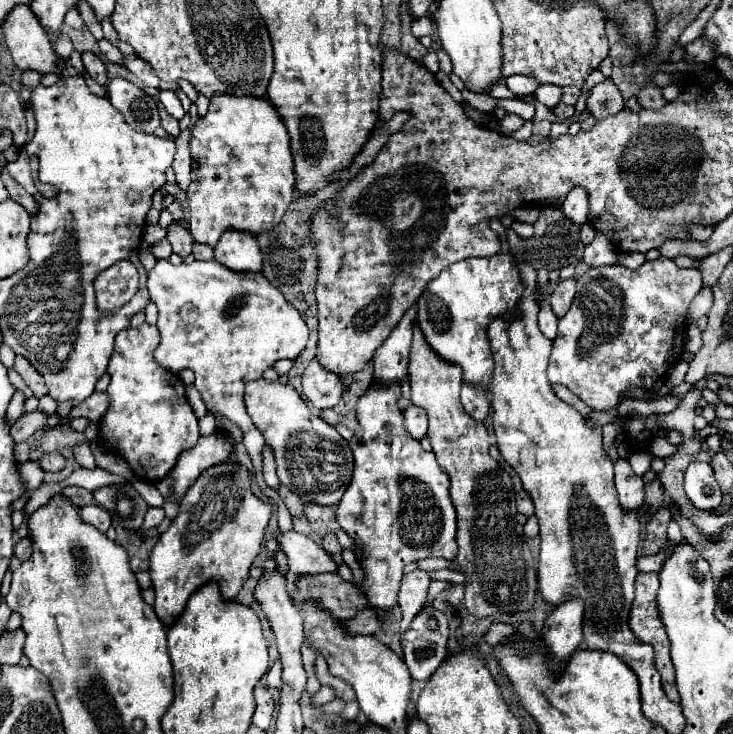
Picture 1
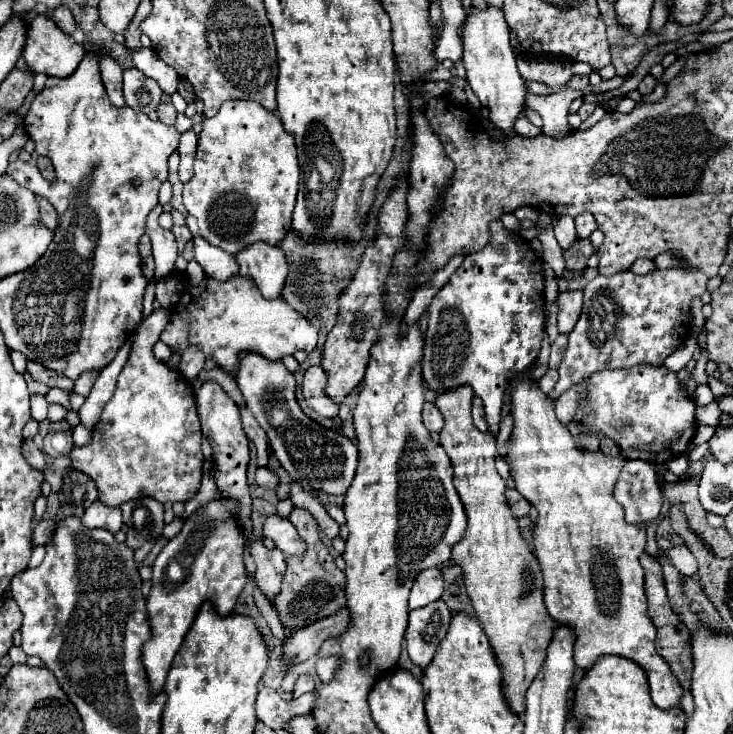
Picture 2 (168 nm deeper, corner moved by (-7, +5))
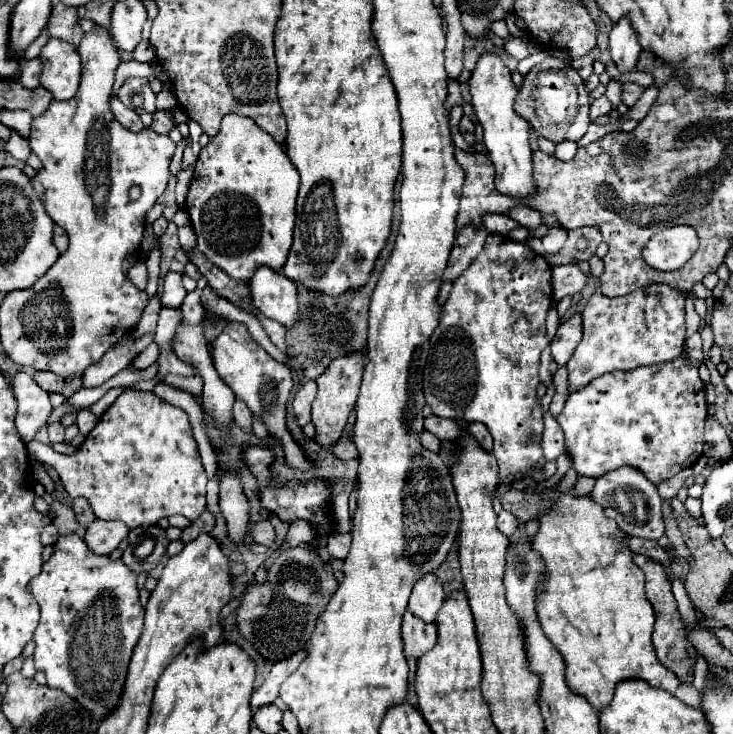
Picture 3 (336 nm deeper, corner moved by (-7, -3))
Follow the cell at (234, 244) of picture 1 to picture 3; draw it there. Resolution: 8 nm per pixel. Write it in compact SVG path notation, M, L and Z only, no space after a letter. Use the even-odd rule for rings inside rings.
M263 266L255 272L253 280L249 282L249 288L253 296L253 306L259 312L263 312L271 320L277 320L287 330L297 324L297 286L287 280L287 276Z

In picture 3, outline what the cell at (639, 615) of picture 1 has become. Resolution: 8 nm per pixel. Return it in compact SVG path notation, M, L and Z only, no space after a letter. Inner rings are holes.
M635 554L633 556L635 564L643 570L645 574L645 590L647 590L647 598L649 602L653 604L655 608L655 630L653 630L653 646L655 646L655 652L657 652L657 658L683 682L683 684L691 684L693 682L693 668L695 668L695 662L697 662L697 652L693 648L693 644L689 642L687 638L687 632L685 632L685 626L681 622L681 616L679 616L679 610L677 610L677 602L673 598L673 592L671 592L671 580L667 578L667 572L665 568L647 558L647 556L641 556L641 554Z

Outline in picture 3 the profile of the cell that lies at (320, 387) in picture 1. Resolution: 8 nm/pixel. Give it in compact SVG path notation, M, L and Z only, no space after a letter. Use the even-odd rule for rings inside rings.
M307 382L293 398L293 412L295 412L295 422L299 426L305 426L311 422L311 404L317 394L317 382Z

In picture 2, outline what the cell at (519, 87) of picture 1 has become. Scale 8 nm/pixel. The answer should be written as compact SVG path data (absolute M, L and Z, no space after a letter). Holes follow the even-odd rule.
M523 54L517 56L517 68L525 82L527 80L543 82L553 92L563 90L571 76L589 75L593 71L589 64L563 64L557 60L543 60L543 58L535 60L535 56L523 56Z

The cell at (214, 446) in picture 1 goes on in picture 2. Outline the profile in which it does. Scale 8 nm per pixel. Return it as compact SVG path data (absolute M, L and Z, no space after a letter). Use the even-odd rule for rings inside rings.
M205 460L203 462L203 478L201 478L201 486L199 486L199 492L185 502L185 512L183 512L183 518L191 516L191 512L195 512L195 508L203 506L207 500L211 500L211 496L217 494L217 486L215 486L215 476L213 476L213 466L211 466L211 460Z

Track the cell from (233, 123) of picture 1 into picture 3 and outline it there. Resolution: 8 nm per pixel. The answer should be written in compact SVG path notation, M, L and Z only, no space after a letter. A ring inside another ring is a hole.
M227 114L221 122L219 134L213 136L201 150L193 172L195 176L191 180L185 206L201 252L235 280L249 282L261 266L269 266L279 272L293 244L295 200L299 188L299 174L295 172L295 166L287 158L285 150L275 144L275 140L271 140L271 136L267 136L255 122L239 114Z

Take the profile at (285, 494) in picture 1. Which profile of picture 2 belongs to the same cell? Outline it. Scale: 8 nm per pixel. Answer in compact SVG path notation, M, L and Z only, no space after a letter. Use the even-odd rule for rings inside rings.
M295 506L289 520L291 520L291 524L295 524L295 528L303 536L303 540L307 540L307 556L287 558L287 574L283 580L283 590L279 592L279 596L275 600L275 608L281 618L281 624L287 630L297 630L301 626L307 626L315 620L327 618L327 616L343 610L347 604L347 598L345 598L345 572L341 572L335 566L335 560L329 554L327 546L323 546L319 542L317 520L313 518L313 514L307 508Z

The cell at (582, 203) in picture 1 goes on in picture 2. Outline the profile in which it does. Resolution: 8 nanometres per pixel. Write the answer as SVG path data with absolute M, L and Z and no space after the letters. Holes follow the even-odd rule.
M583 212L575 218L575 228L577 228L577 236L579 238L589 238L589 234L597 228L595 218L591 216L591 212Z

